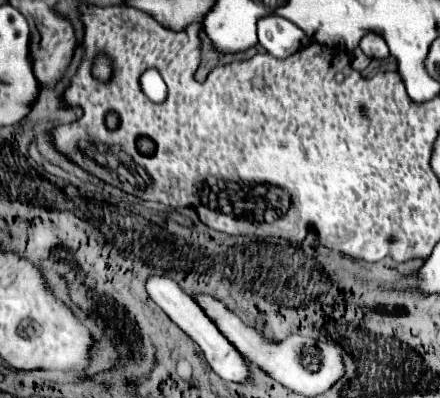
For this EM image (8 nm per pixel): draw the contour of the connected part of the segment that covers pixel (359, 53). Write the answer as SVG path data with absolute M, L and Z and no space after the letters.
M359 47L354 49L354 51L351 51L350 54L351 66L359 72L363 71L371 61L371 59L367 57Z

